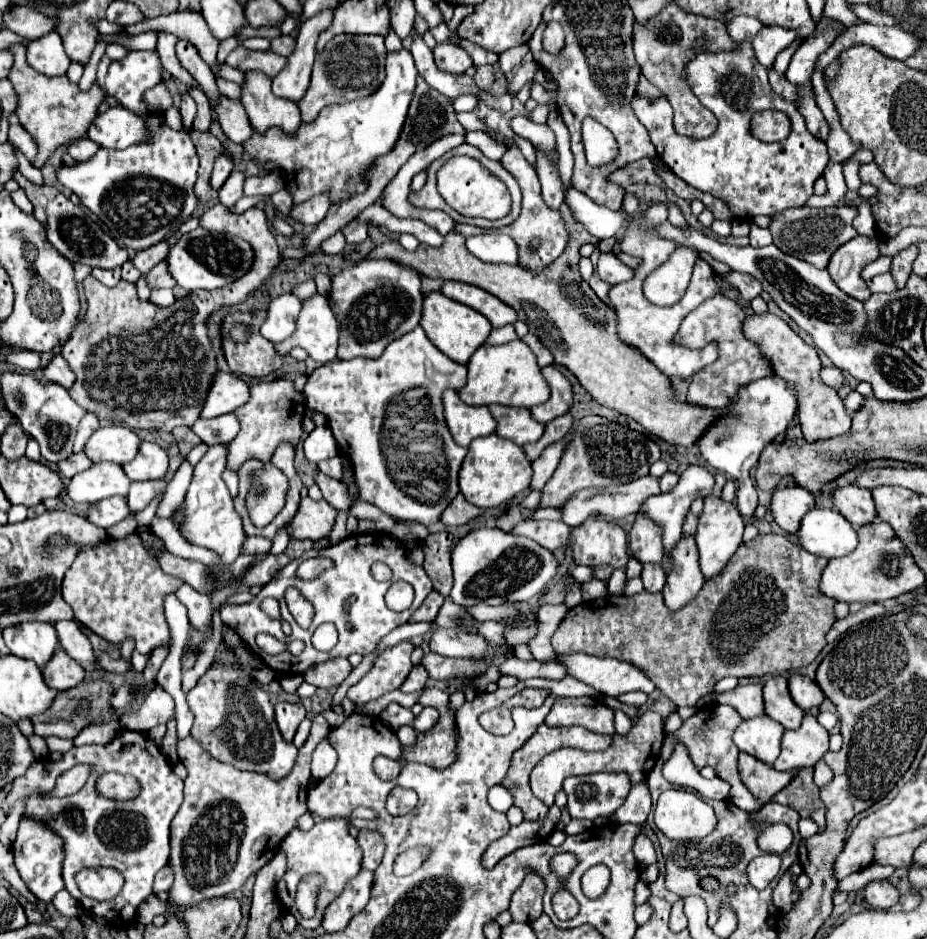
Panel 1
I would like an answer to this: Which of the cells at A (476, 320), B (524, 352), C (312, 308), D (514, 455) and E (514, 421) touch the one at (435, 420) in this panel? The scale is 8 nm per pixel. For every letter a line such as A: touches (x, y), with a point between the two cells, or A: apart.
A: touches (440, 349)
B: touches (466, 379)
C: touches (328, 362)
D: touches (459, 470)
E: apart

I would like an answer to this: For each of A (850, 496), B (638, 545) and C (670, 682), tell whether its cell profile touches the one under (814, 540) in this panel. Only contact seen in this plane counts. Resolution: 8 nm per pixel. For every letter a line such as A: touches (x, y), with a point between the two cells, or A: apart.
A: touches (845, 518)
B: apart
C: touches (813, 554)

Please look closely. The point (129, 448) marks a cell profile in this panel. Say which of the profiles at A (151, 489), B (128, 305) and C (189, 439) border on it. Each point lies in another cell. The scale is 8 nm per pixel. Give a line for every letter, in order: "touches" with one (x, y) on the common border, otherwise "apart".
A: apart
B: touches (122, 425)
C: apart

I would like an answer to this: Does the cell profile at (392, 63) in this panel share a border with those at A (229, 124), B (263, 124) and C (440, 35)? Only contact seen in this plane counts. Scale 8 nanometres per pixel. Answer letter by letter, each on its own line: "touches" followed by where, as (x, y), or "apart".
A: touches (249, 138)
B: touches (278, 130)
C: apart

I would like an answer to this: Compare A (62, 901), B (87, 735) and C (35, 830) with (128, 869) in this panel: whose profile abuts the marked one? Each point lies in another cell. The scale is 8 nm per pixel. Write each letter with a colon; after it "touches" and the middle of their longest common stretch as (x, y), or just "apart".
A: touches (75, 899)
B: touches (98, 744)
C: touches (62, 842)

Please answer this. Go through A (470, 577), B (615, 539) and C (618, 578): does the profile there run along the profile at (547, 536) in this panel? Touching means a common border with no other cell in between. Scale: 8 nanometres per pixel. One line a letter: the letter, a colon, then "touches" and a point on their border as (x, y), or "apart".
A: touches (531, 539)
B: touches (568, 535)
C: apart

